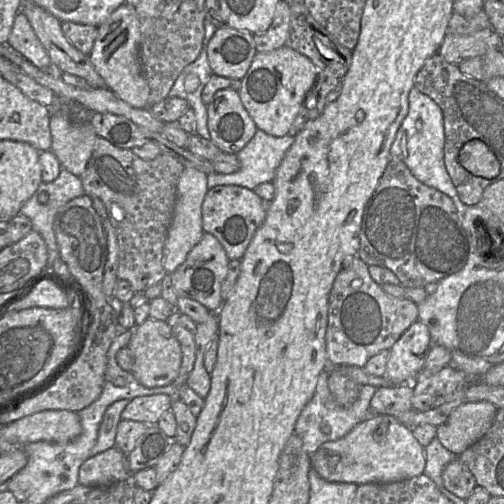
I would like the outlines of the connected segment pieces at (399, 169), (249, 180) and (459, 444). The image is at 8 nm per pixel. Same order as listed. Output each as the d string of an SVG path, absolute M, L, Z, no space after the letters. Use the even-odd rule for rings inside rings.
M391 158L378 186L366 204L360 231L358 257L368 266L390 269L404 288L430 288L463 267L469 253L467 233L452 198L418 181L406 164Z
M257 129L253 138L236 154L240 168L228 174L207 174L208 188L217 185L238 185L255 189L262 183L272 182L294 139L290 134L275 137Z
M488 401L461 404L437 427L437 438L447 450L459 456L489 431L498 409Z

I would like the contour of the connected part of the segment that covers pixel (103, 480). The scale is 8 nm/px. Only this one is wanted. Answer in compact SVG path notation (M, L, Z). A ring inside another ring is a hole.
M113 447L83 462L79 469L79 484L110 486L125 481L130 473L127 455Z

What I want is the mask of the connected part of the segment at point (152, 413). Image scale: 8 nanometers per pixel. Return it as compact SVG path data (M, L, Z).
M167 394L139 396L130 400L121 413L121 419L157 425L163 413L171 408L173 398Z

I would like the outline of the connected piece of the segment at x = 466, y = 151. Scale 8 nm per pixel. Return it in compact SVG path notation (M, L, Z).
M479 139L463 145L459 153L460 164L471 174L486 179L495 178L500 173L501 164L494 152Z

